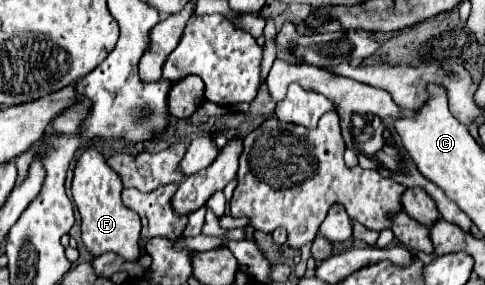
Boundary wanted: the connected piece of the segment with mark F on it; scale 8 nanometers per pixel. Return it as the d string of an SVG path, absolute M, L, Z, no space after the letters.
M94 148L84 150L76 160L74 178L72 178L72 196L82 216L82 242L94 256L100 256L104 252L114 252L126 260L138 260L140 218L136 212L132 212L122 204L120 192L122 192L122 180L106 164L106 158Z

